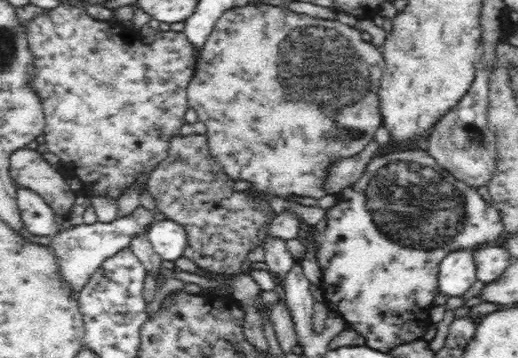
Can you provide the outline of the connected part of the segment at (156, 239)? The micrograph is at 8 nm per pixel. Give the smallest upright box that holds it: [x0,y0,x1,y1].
[147,219,186,261]

